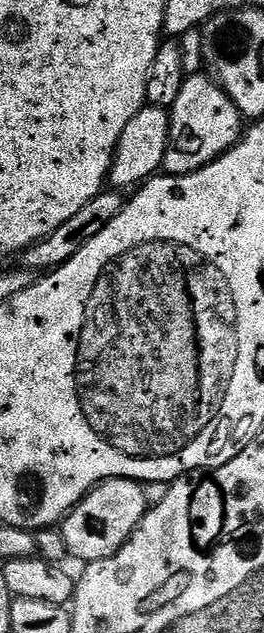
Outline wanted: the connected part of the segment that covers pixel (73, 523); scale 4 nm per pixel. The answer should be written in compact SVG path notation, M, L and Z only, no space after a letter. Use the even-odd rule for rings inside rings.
M104 479L76 503L60 524L61 538L70 556L82 564L115 557L124 543L135 533L150 505L142 484L135 479Z

